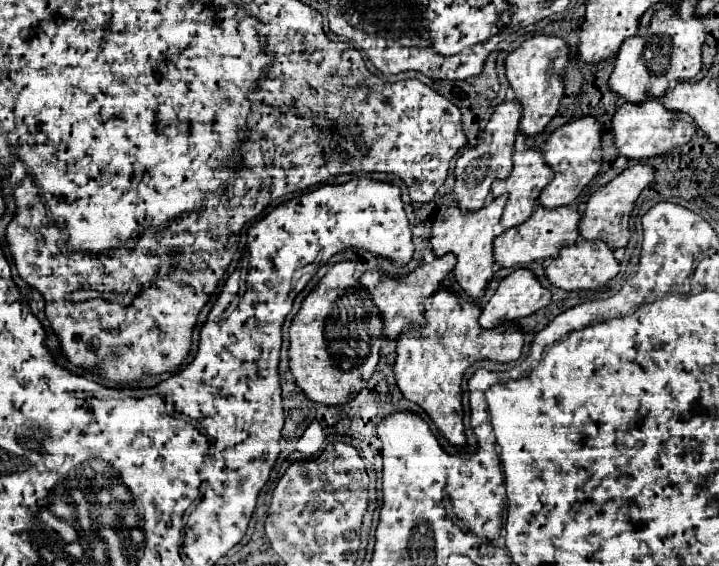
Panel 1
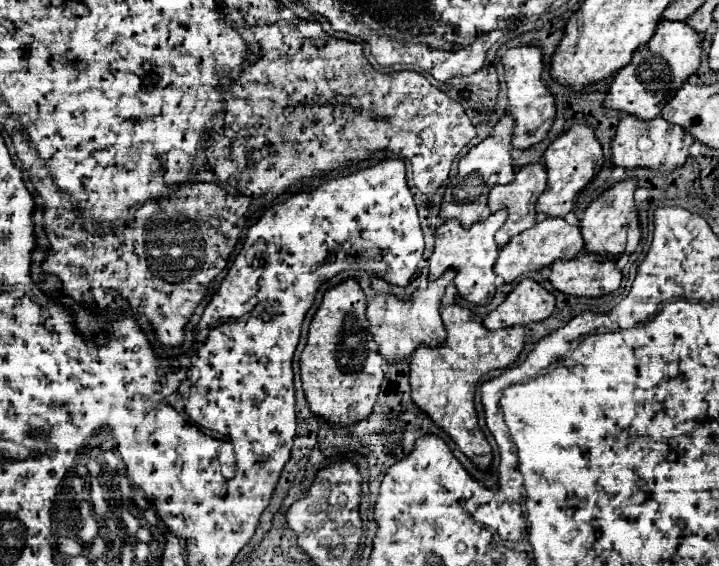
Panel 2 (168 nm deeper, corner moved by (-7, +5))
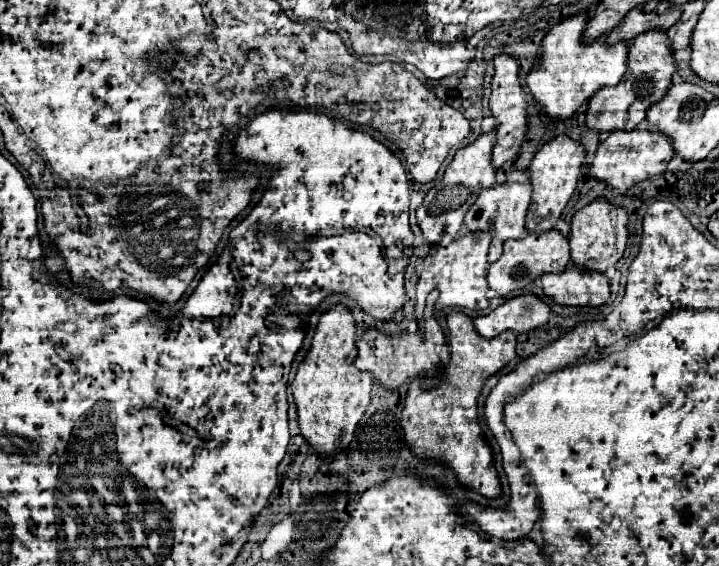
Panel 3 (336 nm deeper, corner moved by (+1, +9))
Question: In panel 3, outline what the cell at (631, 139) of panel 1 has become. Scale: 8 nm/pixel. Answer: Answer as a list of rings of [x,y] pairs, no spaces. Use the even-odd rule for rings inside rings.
[[[614,130],[608,134],[606,140],[600,142],[594,162],[590,164],[590,176],[598,180],[606,180],[610,188],[624,194],[630,186],[648,180],[666,170],[668,162],[674,158],[674,144],[662,132],[652,130]]]

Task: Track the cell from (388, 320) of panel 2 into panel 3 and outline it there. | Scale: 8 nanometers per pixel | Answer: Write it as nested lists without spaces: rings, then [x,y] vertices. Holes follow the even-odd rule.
[[[424,318],[424,326],[420,326],[416,332],[398,332],[398,334],[384,334],[378,328],[366,328],[362,336],[356,340],[358,356],[356,356],[356,368],[372,372],[372,378],[384,384],[386,388],[394,390],[400,384],[406,384],[410,378],[416,378],[422,372],[440,372],[444,364],[448,364],[448,344],[446,336],[438,322],[432,322],[432,318]]]

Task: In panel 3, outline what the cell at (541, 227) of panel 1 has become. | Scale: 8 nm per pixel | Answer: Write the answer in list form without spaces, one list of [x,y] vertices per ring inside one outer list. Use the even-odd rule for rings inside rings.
[[[546,230],[540,234],[528,234],[520,240],[506,240],[502,256],[488,266],[488,284],[498,296],[508,296],[514,290],[524,288],[536,276],[546,272],[564,272],[570,262],[570,244],[558,230]]]

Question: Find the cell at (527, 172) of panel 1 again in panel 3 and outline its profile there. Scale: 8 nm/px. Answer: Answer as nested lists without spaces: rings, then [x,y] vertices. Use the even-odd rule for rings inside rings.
[[[514,170],[508,174],[508,180],[504,184],[496,184],[494,188],[486,188],[478,194],[476,202],[472,204],[472,208],[468,210],[464,224],[468,226],[468,230],[488,230],[492,234],[492,244],[490,244],[490,254],[488,260],[494,262],[500,258],[502,252],[502,244],[508,238],[522,238],[524,234],[528,234],[526,226],[524,226],[524,218],[526,218],[526,210],[530,204],[530,194],[532,194],[532,182],[526,170]]]

